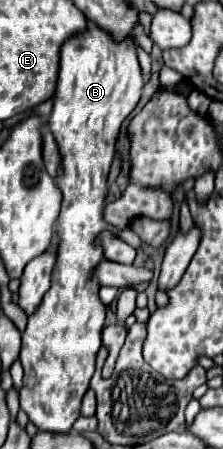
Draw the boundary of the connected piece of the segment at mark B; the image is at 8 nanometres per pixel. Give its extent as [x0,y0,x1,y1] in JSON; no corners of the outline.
[20,23,144,433]

